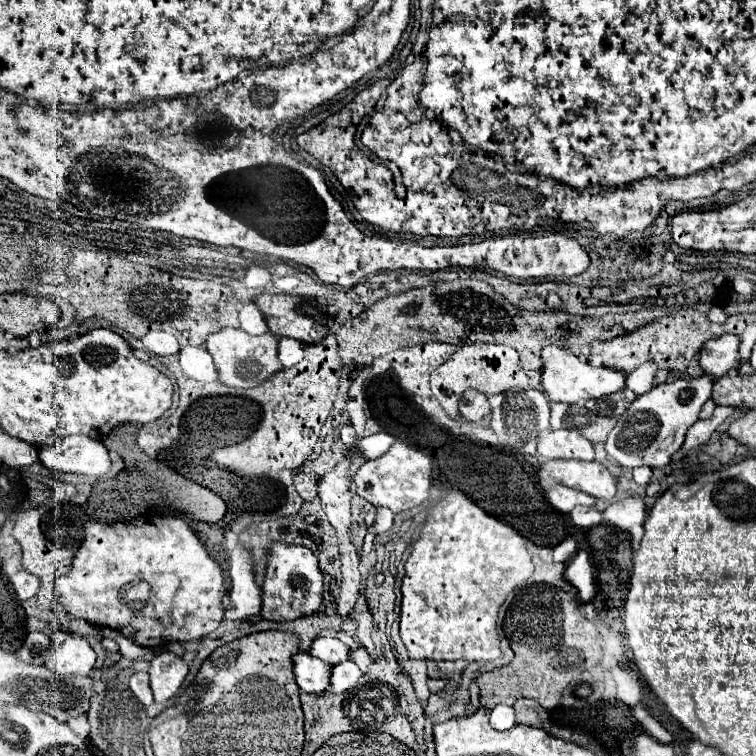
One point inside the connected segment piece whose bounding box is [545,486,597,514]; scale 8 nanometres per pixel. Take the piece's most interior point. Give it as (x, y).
(562, 498)

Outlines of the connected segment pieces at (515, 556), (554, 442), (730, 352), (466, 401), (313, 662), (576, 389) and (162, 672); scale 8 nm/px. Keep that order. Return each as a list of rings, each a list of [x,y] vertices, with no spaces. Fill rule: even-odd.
[[[449,487],[445,491],[450,492],[429,510],[425,526],[405,562],[401,586],[401,640],[407,646],[409,658],[417,660],[495,660],[501,656],[499,634],[495,630],[497,610],[507,594],[531,576],[533,562],[517,530],[489,516],[460,490]]]
[[[547,430],[537,438],[537,452],[547,460],[577,458],[593,460],[595,450],[589,440],[585,440],[575,430]]]
[[[725,334],[719,338],[707,340],[707,344],[701,348],[699,364],[707,374],[715,378],[725,376],[727,370],[731,368],[739,368],[741,364],[739,338],[733,334]]]
[[[467,390],[459,400],[459,414],[469,422],[479,422],[491,412],[487,396],[479,390]]]
[[[299,652],[293,656],[293,672],[295,672],[295,682],[301,688],[301,692],[321,694],[329,686],[331,664]]]
[[[547,346],[541,354],[543,358],[543,388],[547,392],[547,398],[553,402],[567,402],[575,404],[579,400],[589,400],[589,398],[601,398],[609,396],[613,392],[619,392],[627,388],[625,378],[627,374],[621,370],[611,370],[611,368],[595,368],[589,362],[577,358],[575,354],[569,354],[557,346]]]
[[[159,652],[149,666],[151,676],[151,690],[155,702],[167,702],[177,694],[185,676],[187,676],[187,662],[173,652]]]

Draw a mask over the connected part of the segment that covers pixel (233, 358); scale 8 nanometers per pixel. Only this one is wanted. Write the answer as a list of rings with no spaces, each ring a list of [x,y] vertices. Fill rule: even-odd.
[[[223,328],[219,332],[213,332],[207,338],[205,346],[207,346],[207,352],[213,356],[219,382],[225,386],[251,388],[271,378],[277,370],[281,370],[281,364],[277,360],[277,338],[271,332],[251,336],[241,328]]]

